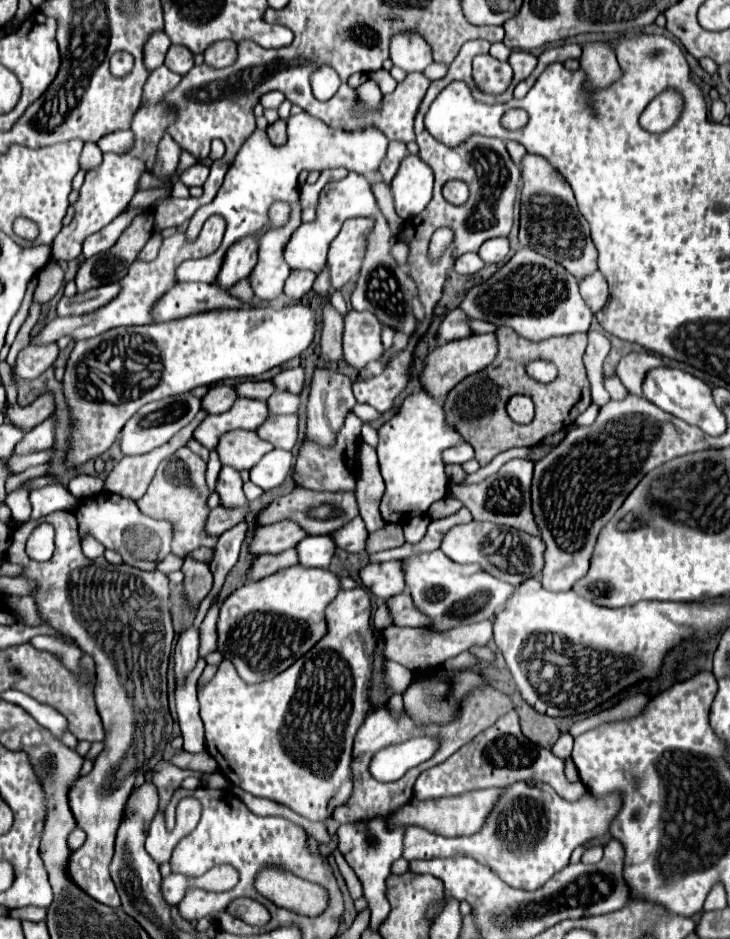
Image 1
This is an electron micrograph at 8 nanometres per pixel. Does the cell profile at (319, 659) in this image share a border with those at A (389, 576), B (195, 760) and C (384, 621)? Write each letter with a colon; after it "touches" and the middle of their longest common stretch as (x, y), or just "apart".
A: touches (367, 590)
B: touches (213, 759)
C: touches (372, 622)

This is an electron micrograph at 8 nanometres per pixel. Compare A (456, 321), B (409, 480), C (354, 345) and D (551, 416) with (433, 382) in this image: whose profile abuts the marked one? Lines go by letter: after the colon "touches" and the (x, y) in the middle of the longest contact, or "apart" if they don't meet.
A: touches (456, 339)
B: touches (431, 394)
C: apart
D: touches (478, 371)

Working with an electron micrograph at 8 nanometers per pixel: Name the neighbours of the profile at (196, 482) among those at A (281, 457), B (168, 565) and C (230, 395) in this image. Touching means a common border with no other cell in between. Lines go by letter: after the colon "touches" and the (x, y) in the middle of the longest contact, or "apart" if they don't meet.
A: apart
B: touches (176, 555)
C: apart

